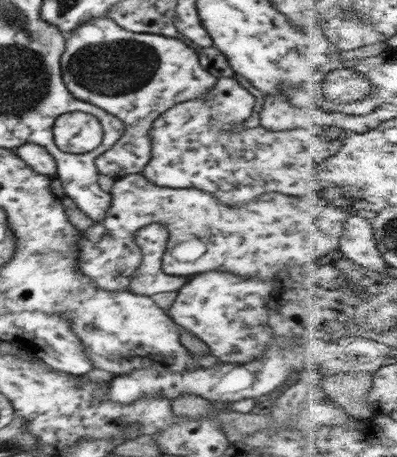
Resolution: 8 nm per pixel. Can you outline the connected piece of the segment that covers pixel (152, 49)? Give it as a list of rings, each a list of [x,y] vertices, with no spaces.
[[[107,17],[90,19],[67,33],[60,67],[71,95],[108,111],[124,124],[124,135],[95,158],[97,171],[116,180],[142,173],[149,163],[149,131],[159,115],[177,103],[201,99],[219,81],[200,65],[194,46],[186,40],[132,32]]]

